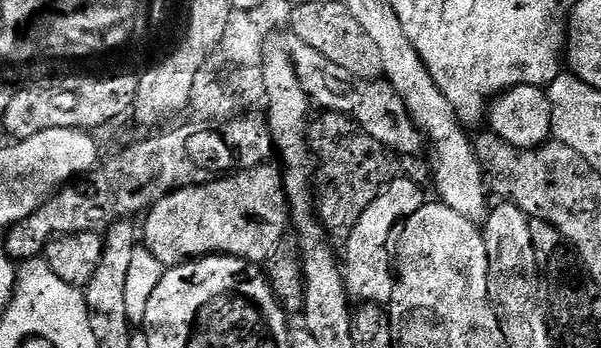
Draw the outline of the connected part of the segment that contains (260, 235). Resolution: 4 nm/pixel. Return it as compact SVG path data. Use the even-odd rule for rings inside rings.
M271 165L240 170L203 186L190 186L166 194L156 206L146 211L142 219L142 245L153 252L165 268L212 254L228 254L231 258L245 258L256 264L266 263L289 230L287 190L283 186L280 167Z

